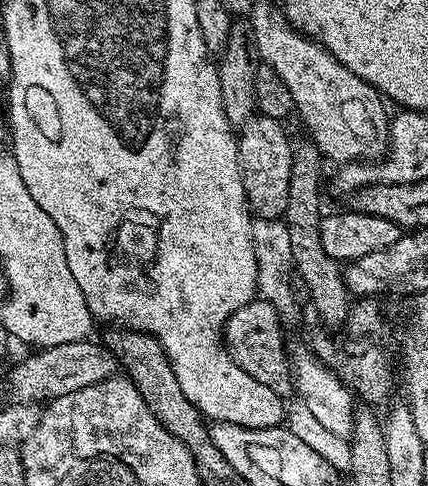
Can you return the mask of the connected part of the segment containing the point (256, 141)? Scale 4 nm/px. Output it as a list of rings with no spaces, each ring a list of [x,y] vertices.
[[[257,115],[241,127],[239,133],[238,159],[241,160],[246,202],[258,218],[281,219],[287,210],[294,146],[285,130],[283,123]]]

